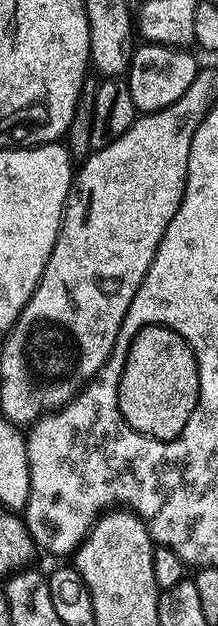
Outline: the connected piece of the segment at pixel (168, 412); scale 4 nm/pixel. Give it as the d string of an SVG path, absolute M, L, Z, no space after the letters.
M144 326L134 336L120 376L120 412L133 430L169 442L181 434L198 402L198 362L189 344L173 329Z

